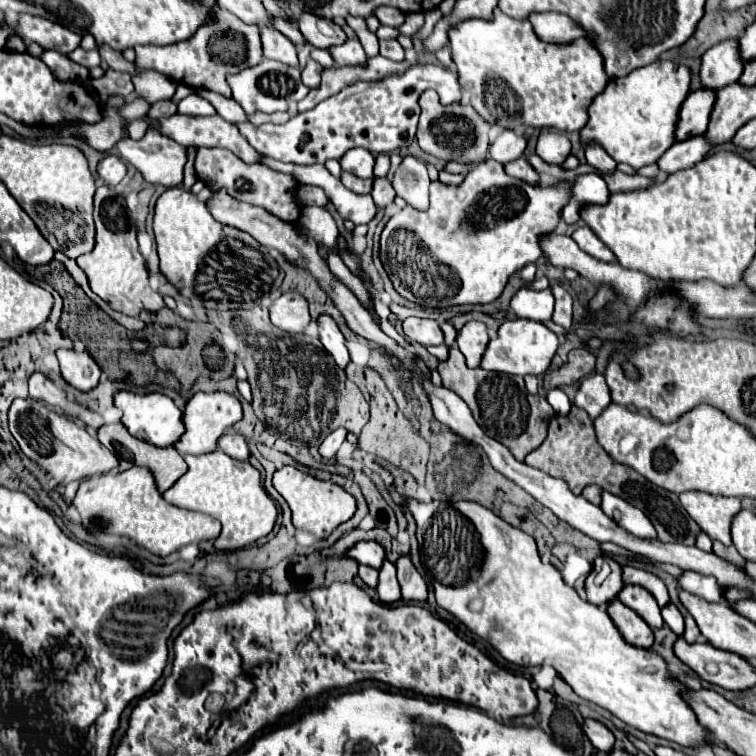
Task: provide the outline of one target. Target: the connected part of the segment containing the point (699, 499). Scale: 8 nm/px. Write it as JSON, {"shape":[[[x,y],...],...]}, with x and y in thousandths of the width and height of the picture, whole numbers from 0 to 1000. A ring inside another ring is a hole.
{"shape":[[[910,649],[899,652],[899,665],[939,713],[947,713],[960,724],[968,721],[966,692],[979,676],[976,657],[947,657],[929,649]]]}

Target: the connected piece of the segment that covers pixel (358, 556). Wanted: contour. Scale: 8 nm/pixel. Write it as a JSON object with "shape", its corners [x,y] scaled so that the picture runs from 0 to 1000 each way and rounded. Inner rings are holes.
{"shape":[[[474,716],[458,729],[458,737],[474,742],[476,747],[489,747],[495,753],[503,753],[505,742],[511,739],[511,731],[505,721],[497,716]]]}

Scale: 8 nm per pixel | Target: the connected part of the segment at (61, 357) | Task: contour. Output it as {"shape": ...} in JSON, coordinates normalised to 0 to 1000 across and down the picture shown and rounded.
{"shape":[[[77,462],[74,472],[79,480],[79,493],[90,509],[95,509],[111,520],[122,517],[130,509],[135,491],[114,464],[101,467],[101,464],[90,464],[90,462]]]}

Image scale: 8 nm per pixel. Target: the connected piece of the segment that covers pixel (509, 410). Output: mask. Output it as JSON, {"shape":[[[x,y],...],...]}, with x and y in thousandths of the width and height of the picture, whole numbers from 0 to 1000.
{"shape":[[[598,456],[593,478],[579,483],[579,493],[585,499],[585,509],[616,530],[630,560],[651,581],[659,581],[667,591],[672,591],[683,607],[696,607],[696,602],[709,594],[717,581],[722,581],[722,565],[733,549],[733,541],[722,530],[722,522],[701,522],[688,496],[622,488],[603,456]]]}

